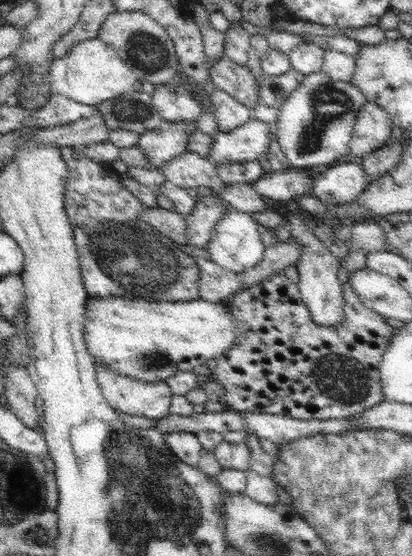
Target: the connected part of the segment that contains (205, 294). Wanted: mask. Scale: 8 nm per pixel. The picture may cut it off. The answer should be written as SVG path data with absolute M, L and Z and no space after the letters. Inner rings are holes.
M195 256L195 265L199 268L199 297L211 303L224 302L234 292L243 288L241 285L241 274L227 270L211 260L205 260L201 256Z

